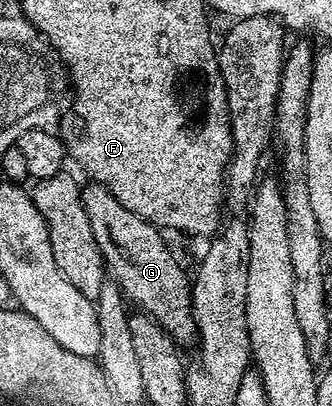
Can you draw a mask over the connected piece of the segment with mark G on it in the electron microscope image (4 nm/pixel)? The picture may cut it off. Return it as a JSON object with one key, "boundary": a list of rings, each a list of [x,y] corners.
{"boundary":[[[100,183],[84,184],[81,193],[82,204],[85,205],[85,213],[88,214],[93,237],[96,238],[98,248],[102,251],[104,266],[118,283],[124,298],[138,310],[146,311],[147,314],[154,317],[176,344],[184,345],[183,343],[189,342],[192,344],[196,340],[198,331],[191,311],[191,281],[188,275],[186,277],[182,267],[169,251],[168,245],[163,241],[162,235],[164,234],[157,227],[137,217],[135,213],[121,205]]]}

